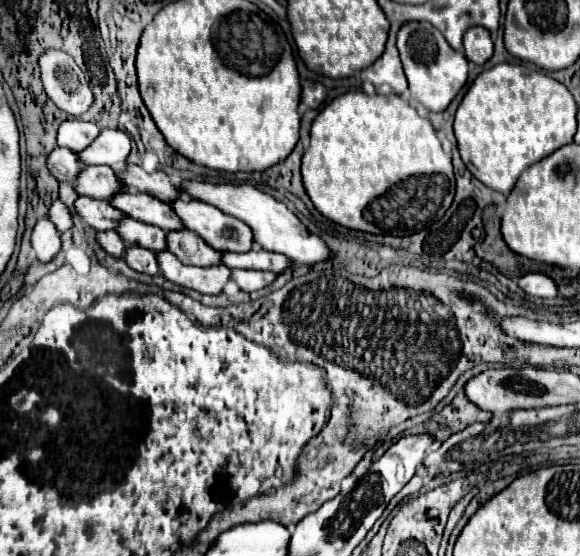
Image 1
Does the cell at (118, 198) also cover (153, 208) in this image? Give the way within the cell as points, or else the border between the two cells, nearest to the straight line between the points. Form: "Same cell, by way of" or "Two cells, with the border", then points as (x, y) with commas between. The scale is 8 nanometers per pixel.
Same cell, by way of (136, 203)

